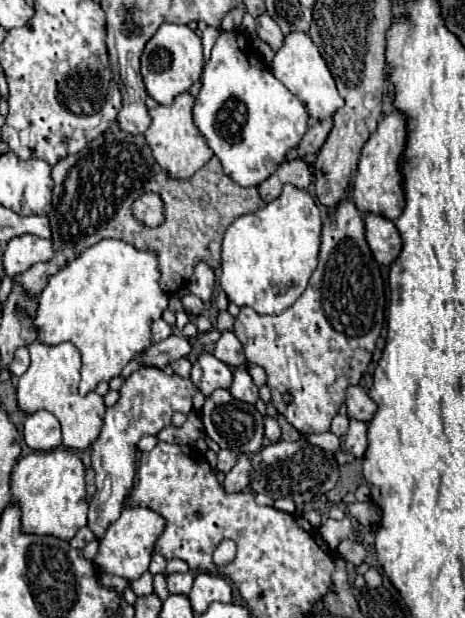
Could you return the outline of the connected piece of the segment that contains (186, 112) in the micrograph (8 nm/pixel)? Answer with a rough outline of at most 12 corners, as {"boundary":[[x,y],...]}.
{"boundary":[[194,97],[150,109],[144,137],[172,179],[212,159],[192,121]]}

